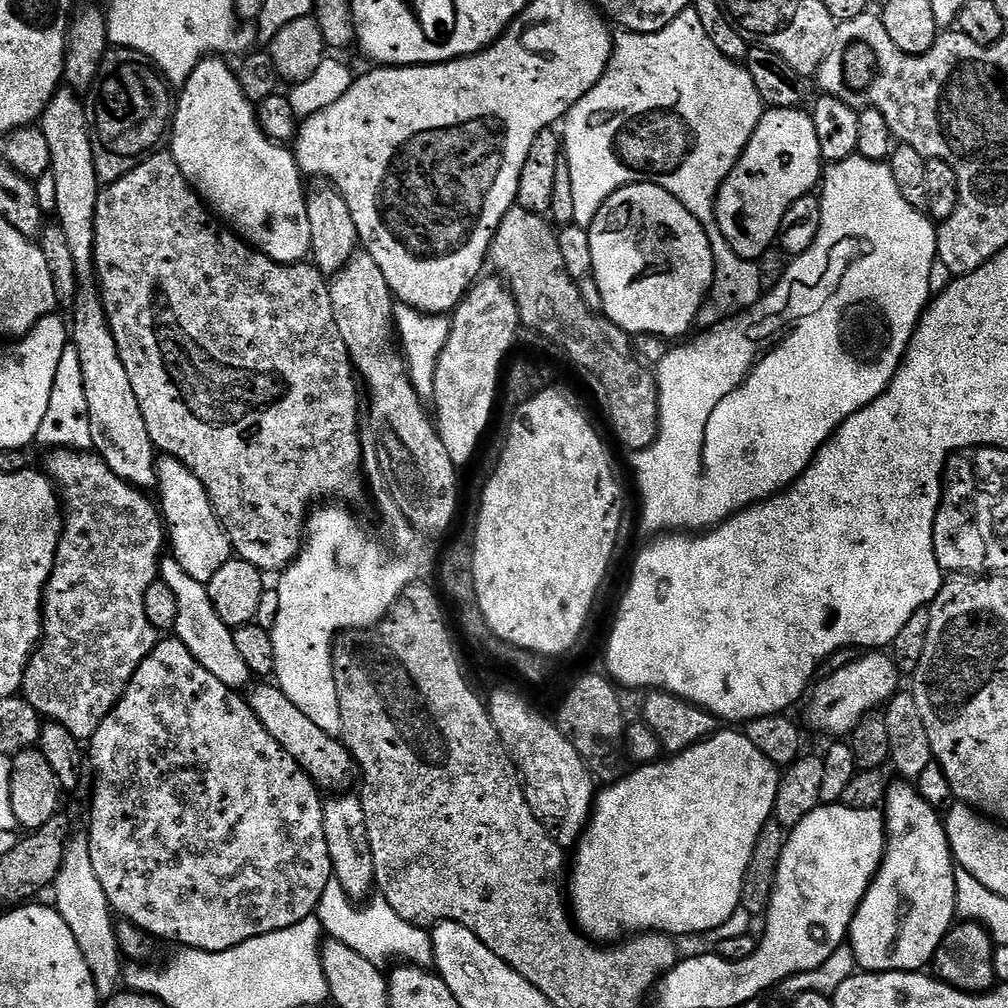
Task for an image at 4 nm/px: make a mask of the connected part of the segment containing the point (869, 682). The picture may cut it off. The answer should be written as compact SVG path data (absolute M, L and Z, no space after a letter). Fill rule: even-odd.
M880 650L865 651L856 661L844 666L842 670L827 673L823 678L825 680L820 685L817 683L811 689L807 697L808 709L805 710L804 716L814 731L832 736L828 738L847 737L862 718L887 705L902 688L902 674L896 669L891 655Z

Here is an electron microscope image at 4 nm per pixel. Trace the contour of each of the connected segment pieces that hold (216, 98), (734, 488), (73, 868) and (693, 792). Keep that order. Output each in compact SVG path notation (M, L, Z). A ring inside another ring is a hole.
M205 58L200 61L200 65L190 74L190 78L179 89L178 99L174 104L174 115L170 125L170 151L173 158L178 162L182 174L188 179L188 185L200 195L200 199L205 205L229 229L235 231L236 235L243 238L251 244L257 252L265 252L266 255L274 262L279 264L299 264L309 259L312 243L310 242L310 214L308 213L308 198L306 195L305 177L302 175L300 168L296 165L295 155L285 145L276 144L263 130L260 129L257 109L253 101L246 98L246 94L240 85L240 77L235 71L228 69L228 64L224 58Z
M857 154L837 164L828 164L822 172L818 195L822 222L818 226L818 238L814 238L810 250L795 257L785 267L782 278L761 295L760 301L753 308L701 331L697 340L689 339L669 347L666 358L655 365L656 389L660 395L660 429L651 446L631 457L632 468L636 471L636 484L640 487L640 504L644 507L640 512L640 520L645 530L652 532L648 534L696 534L724 523L751 504L758 504L769 496L783 492L807 470L820 447L832 437L838 426L842 426L842 422L846 422L846 418L870 406L870 402L874 402L887 390L898 366L904 361L916 323L933 295L930 290L930 266L938 258L937 225L921 209L910 206L910 202L902 198L902 190L898 190L898 182L894 182L894 174L883 160L862 158Z
M73 835L69 839L68 849L62 858L62 870L58 870L54 885L55 892L56 913L64 919L66 926L70 926L70 934L74 934L78 950L82 950L82 958L86 958L86 966L90 966L90 978L94 978L97 997L115 996L122 980L122 957L116 938L114 913L108 904L106 890L102 890L102 882L98 882L98 874L94 874L94 862L90 862L87 835Z
M720 730L701 744L695 744L693 748L661 758L654 764L633 767L631 770L633 772L629 776L621 775L615 782L599 789L592 806L592 814L588 818L588 826L574 849L576 857L573 860L571 857L570 908L574 913L575 923L593 942L616 942L621 939L622 934L641 932L665 932L673 938L692 936L695 932L715 933L716 928L722 926L722 922L726 922L726 918L730 918L736 908L741 907L743 879L746 878L747 867L750 866L751 855L754 854L755 842L776 811L781 769L774 762L770 762L766 754L758 751L750 742L750 738L744 736L743 731Z

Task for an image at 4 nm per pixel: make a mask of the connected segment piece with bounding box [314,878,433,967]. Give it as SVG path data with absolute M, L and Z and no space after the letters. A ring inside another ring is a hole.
M334 878L326 884L314 914L319 918L325 935L342 942L350 950L358 950L365 954L402 952L400 958L403 963L420 967L429 967L433 963L431 933L399 917L394 908L381 896L371 897L364 905L356 905L348 893L342 890L342 884Z

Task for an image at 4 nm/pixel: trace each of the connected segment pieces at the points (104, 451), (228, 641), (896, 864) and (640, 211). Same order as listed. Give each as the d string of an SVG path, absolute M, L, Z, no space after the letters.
M61 86L50 98L38 121L50 146L50 171L55 179L57 198L54 220L66 234L79 284L70 319L70 344L78 350L78 362L82 362L82 386L86 386L86 406L90 410L90 434L95 455L106 461L110 470L114 470L118 478L133 488L152 490L156 488L158 453L146 430L138 398L134 398L134 386L130 386L126 366L122 366L122 358L118 354L104 301L96 283L94 214L102 185L94 166L90 112L85 101L83 104L80 100L83 99L71 88Z
M174 558L161 559L158 576L163 584L174 590L174 598L178 602L175 639L182 641L190 650L190 654L194 654L197 662L206 666L206 670L210 670L214 678L218 678L218 682L233 690L247 689L254 680L252 671L250 666L246 666L246 662L242 662L242 657L234 647L232 629L226 626L226 622L222 622L222 618L218 618L205 584L194 582L194 578L190 578L190 574L186 574L186 570L182 570L182 566L178 566Z
M896 783L889 787L882 805L886 833L884 861L848 927L847 943L856 959L857 969L864 972L919 972L927 969L936 957L942 938L946 938L957 919L956 868L941 813L928 805L926 798L922 798L911 783Z
M641 182L628 184L615 192L600 207L587 232L593 254L591 275L598 282L598 290L602 290L603 315L632 336L654 334L669 342L687 337L687 332L696 324L700 307L709 299L716 277L709 229L702 227L698 218L694 218L694 214L690 214L674 194L662 190L662 186L657 184Z

